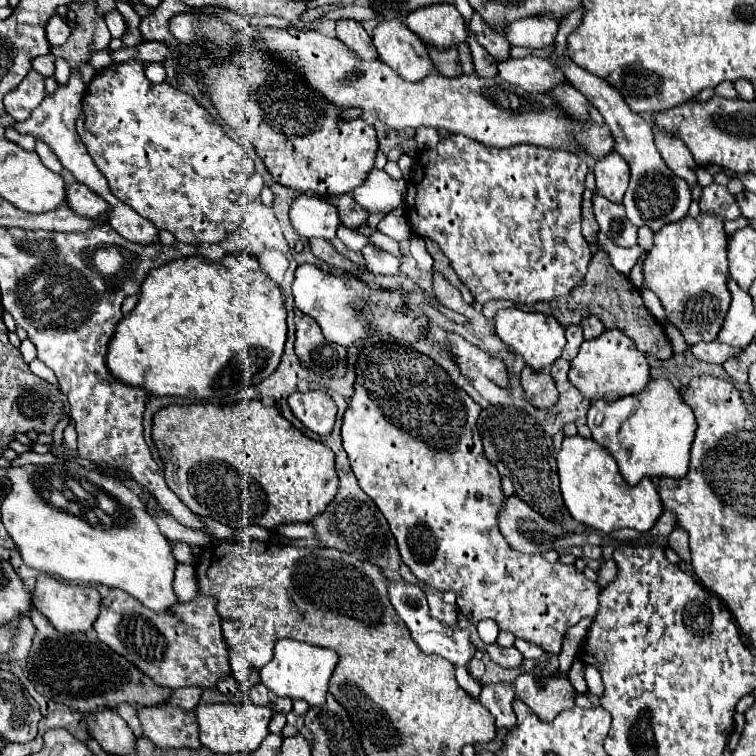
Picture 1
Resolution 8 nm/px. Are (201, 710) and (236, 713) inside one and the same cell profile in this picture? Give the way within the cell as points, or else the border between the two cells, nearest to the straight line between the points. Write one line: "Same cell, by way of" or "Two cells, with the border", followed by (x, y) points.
Same cell, by way of (219, 709)

